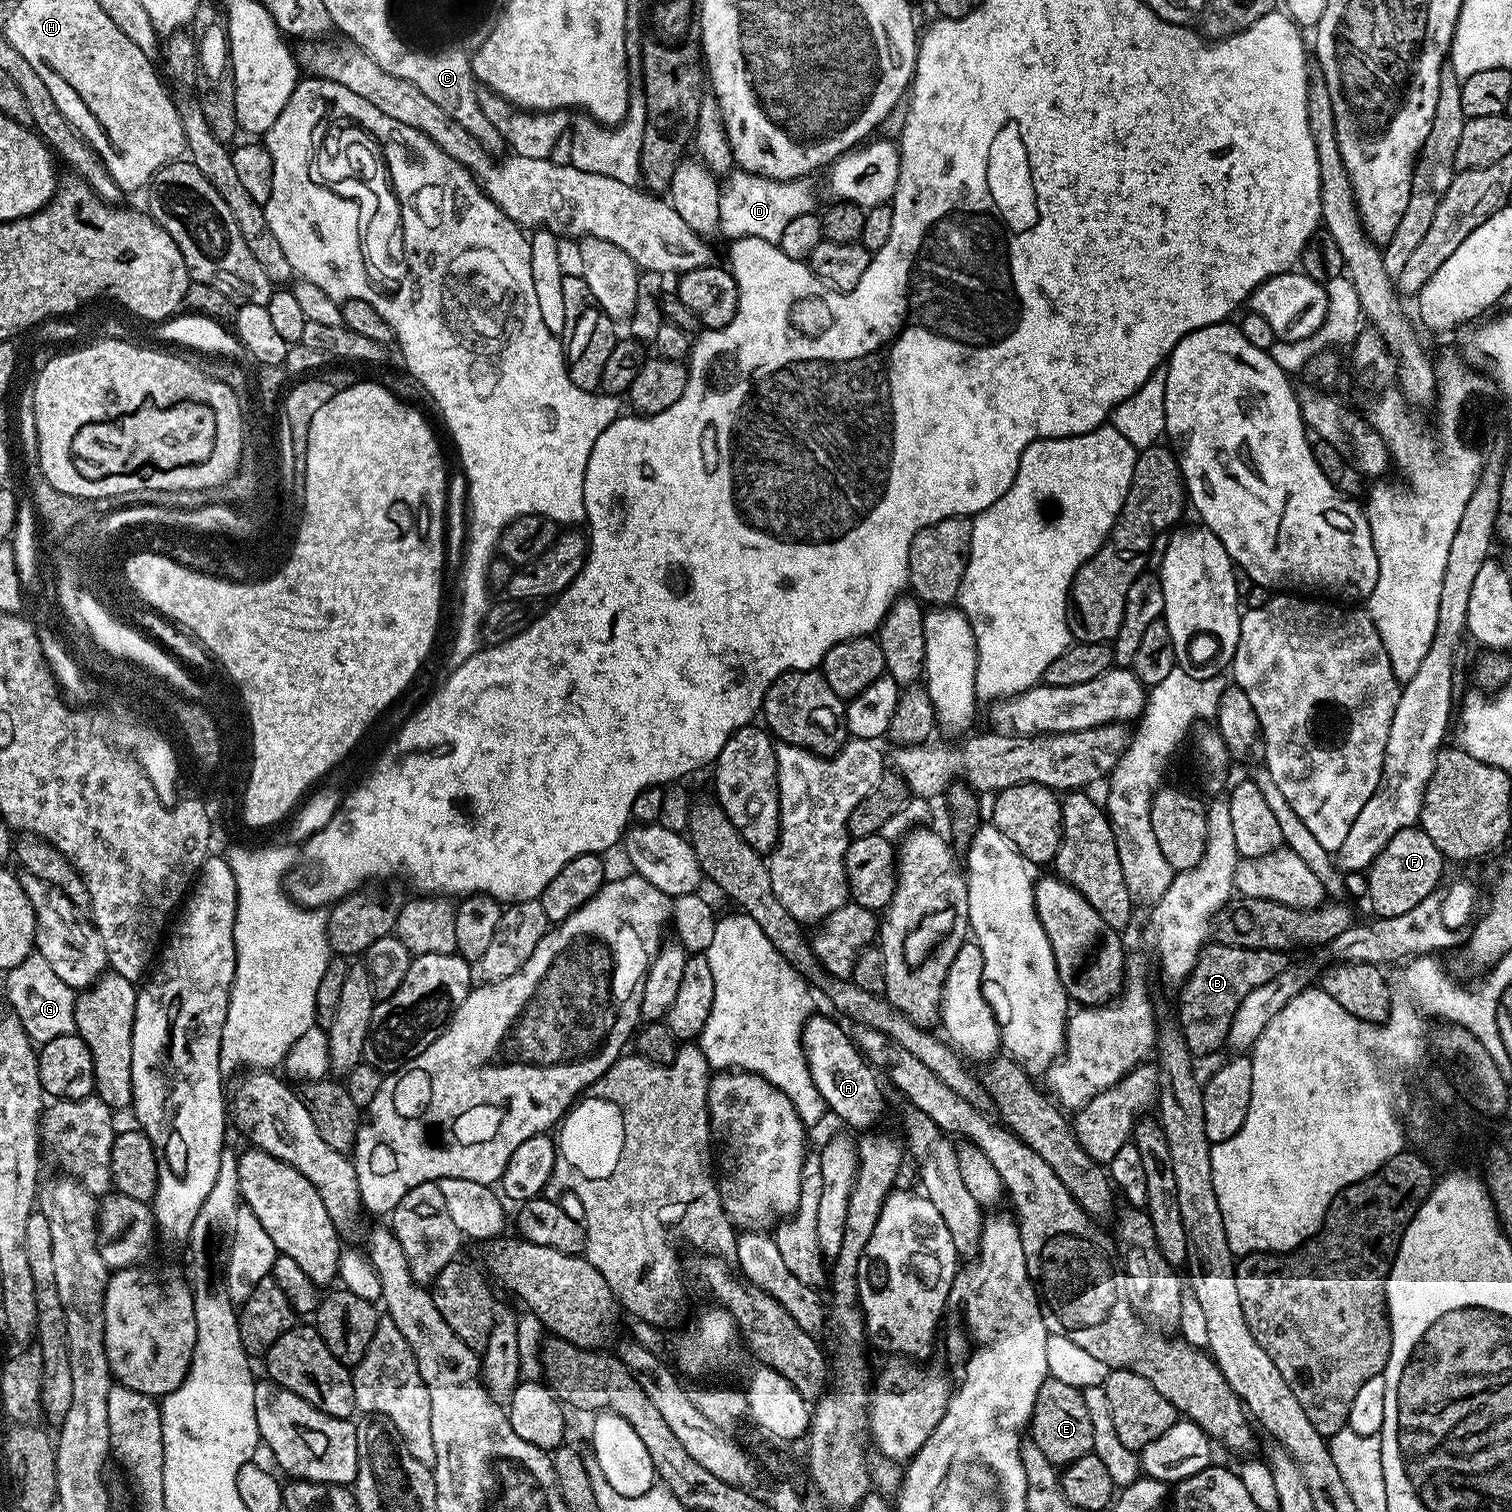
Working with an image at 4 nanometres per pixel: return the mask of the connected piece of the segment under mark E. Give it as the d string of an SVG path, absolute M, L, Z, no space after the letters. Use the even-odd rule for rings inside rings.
M1049 1378L1042 1382L1030 1421L1030 1439L1046 1454L1052 1466L1067 1466L1094 1449L1094 1426L1081 1389Z

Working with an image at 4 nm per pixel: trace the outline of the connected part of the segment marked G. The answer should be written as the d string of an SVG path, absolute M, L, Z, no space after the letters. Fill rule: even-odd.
M38 954L28 956L18 966L7 969L6 976L8 976L8 981L5 982L4 988L8 991L9 1002L7 1001L7 1003L10 1005L11 1011L22 1022L26 1034L33 1042L43 1046L54 1038L70 1036L76 1032L77 993L70 986L66 986L66 982L62 982L62 978L58 978L58 974L54 974L54 969L50 967L50 962L46 962L46 958L42 958Z

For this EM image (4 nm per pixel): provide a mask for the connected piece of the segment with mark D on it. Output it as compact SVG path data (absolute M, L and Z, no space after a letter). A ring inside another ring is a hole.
M731 171L723 177L720 185L719 231L725 232L732 240L741 240L749 236L776 244L782 238L790 221L798 218L798 214L806 214L817 207L816 200L812 197L812 188L808 183L809 181L804 178L771 180L753 172Z

